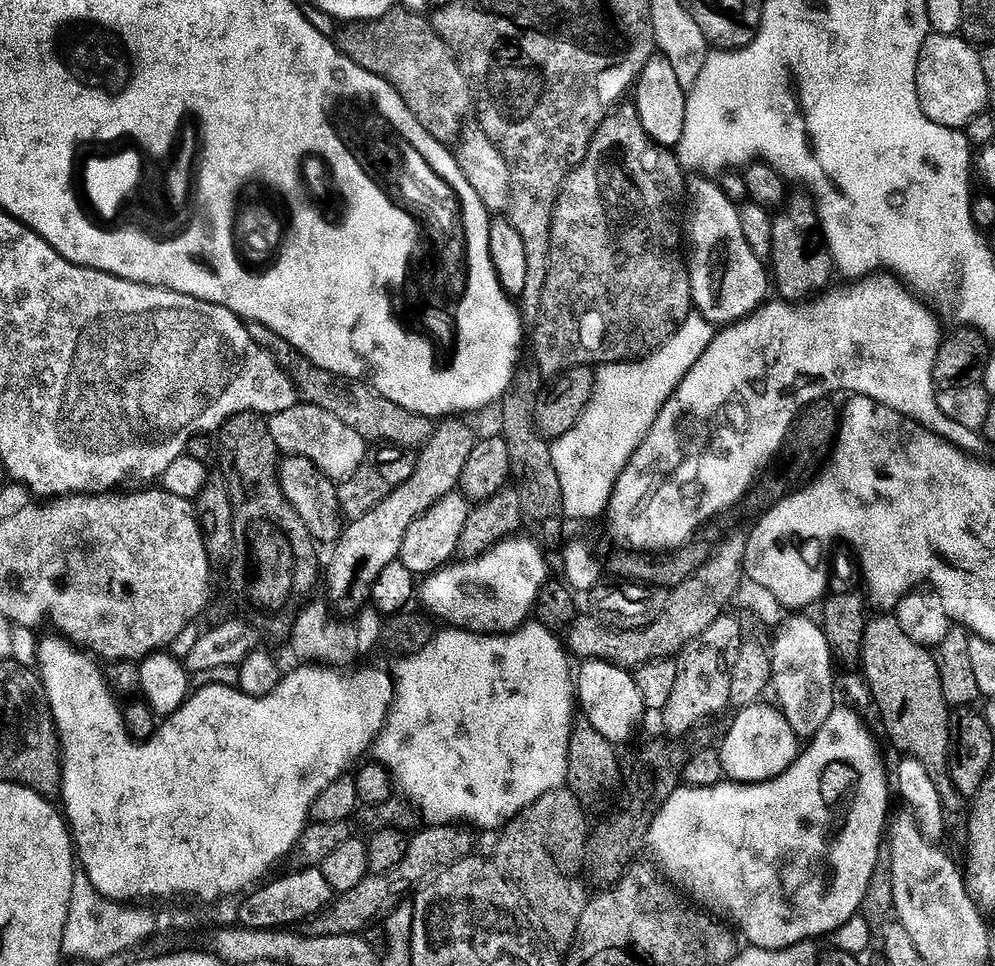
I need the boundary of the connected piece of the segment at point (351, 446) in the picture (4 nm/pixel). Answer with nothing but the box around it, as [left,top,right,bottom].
[271,406,370,482]

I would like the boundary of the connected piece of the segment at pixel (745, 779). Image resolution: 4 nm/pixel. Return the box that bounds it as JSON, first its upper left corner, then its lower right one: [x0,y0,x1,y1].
[720,702,801,784]

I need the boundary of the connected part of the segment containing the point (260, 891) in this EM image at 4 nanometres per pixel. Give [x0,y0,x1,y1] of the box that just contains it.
[239,866,334,929]

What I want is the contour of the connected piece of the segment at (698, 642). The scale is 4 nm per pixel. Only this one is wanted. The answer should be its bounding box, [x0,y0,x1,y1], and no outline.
[666,618,742,732]

